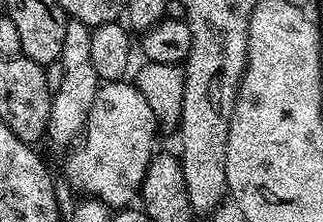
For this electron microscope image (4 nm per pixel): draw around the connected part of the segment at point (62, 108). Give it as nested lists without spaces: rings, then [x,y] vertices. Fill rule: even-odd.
[[[69,19],[66,25],[66,37],[62,40],[62,53],[58,60],[62,65],[62,86],[52,92],[52,108],[46,136],[46,143],[56,151],[67,152],[83,136],[84,128],[88,126],[90,109],[102,86],[102,80],[94,70],[90,54],[91,36],[91,27],[78,22],[77,19]]]

